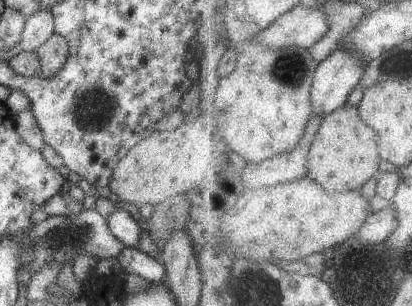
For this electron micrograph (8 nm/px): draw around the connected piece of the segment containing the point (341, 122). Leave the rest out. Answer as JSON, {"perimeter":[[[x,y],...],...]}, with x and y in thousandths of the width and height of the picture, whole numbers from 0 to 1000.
{"perimeter":[[[842,340],[794,376],[772,438],[752,490],[750,575],[789,601],[789,614],[852,627],[881,614],[900,582],[917,582],[930,529],[922,431],[876,379],[871,346]]]}

